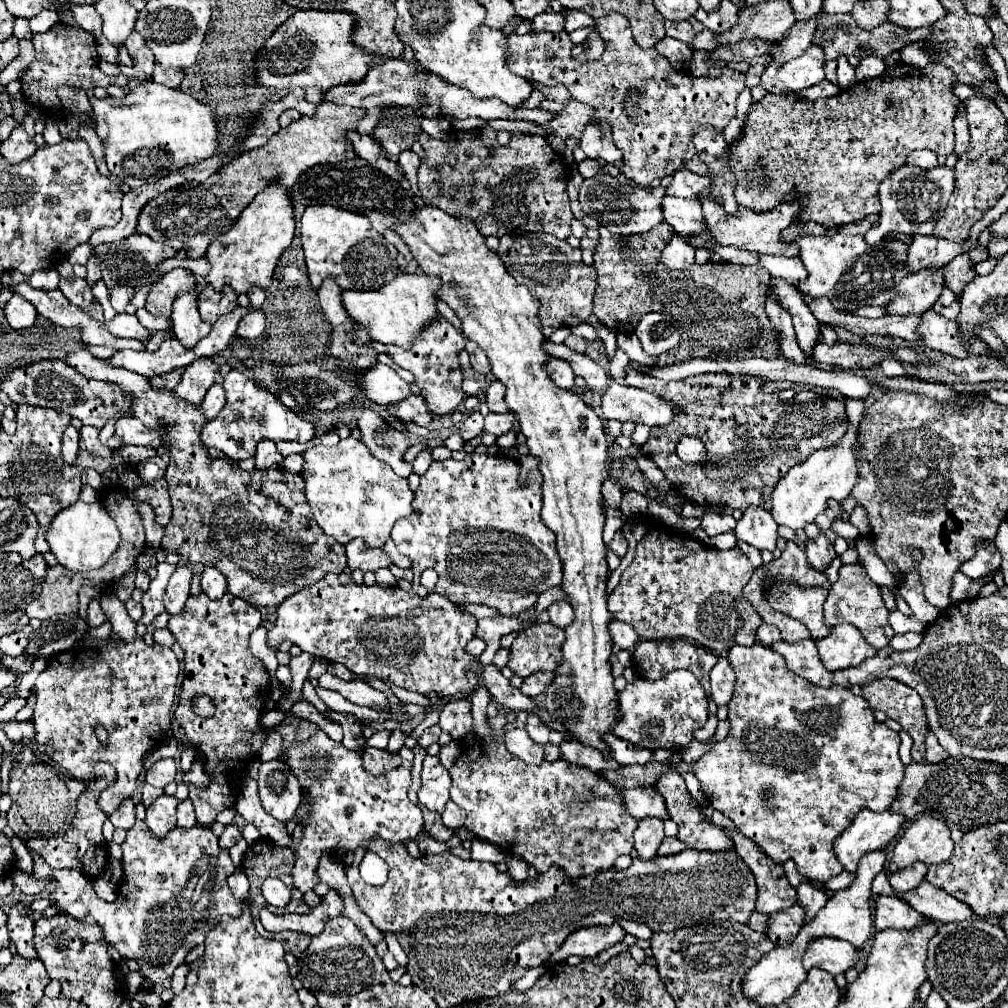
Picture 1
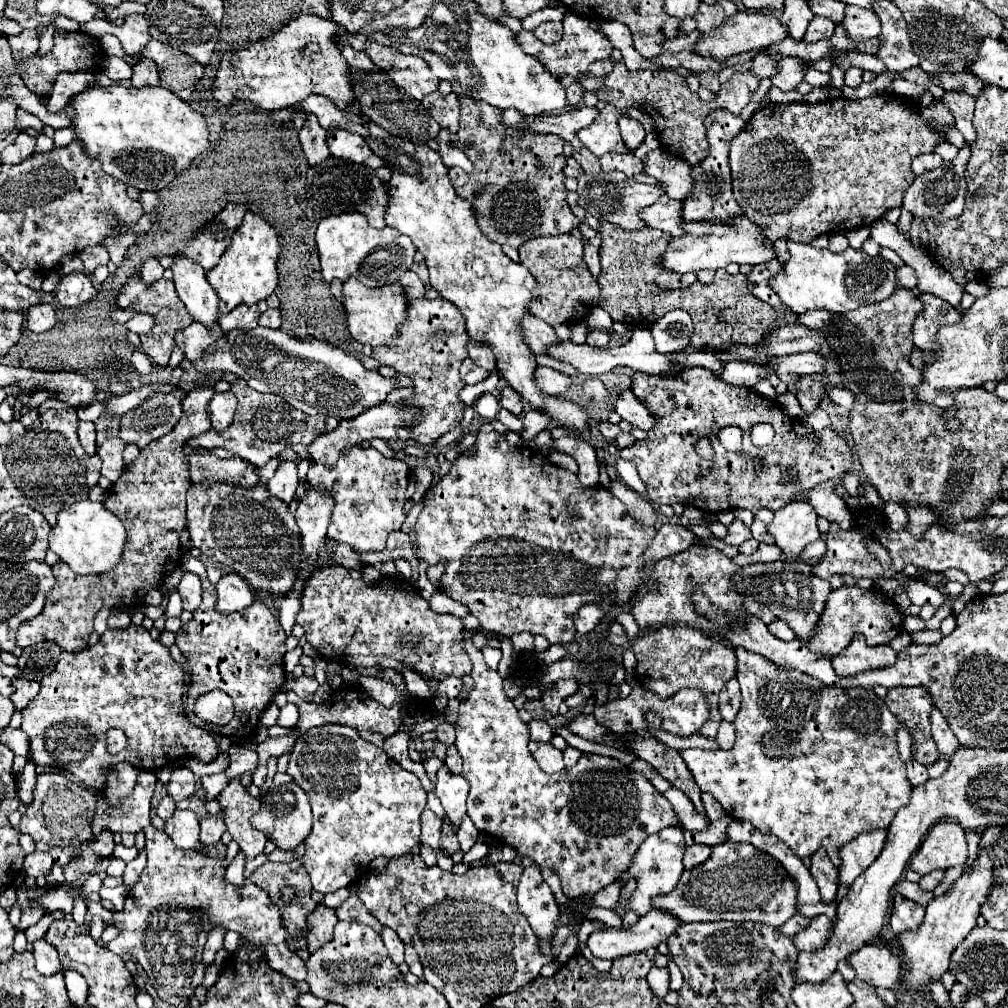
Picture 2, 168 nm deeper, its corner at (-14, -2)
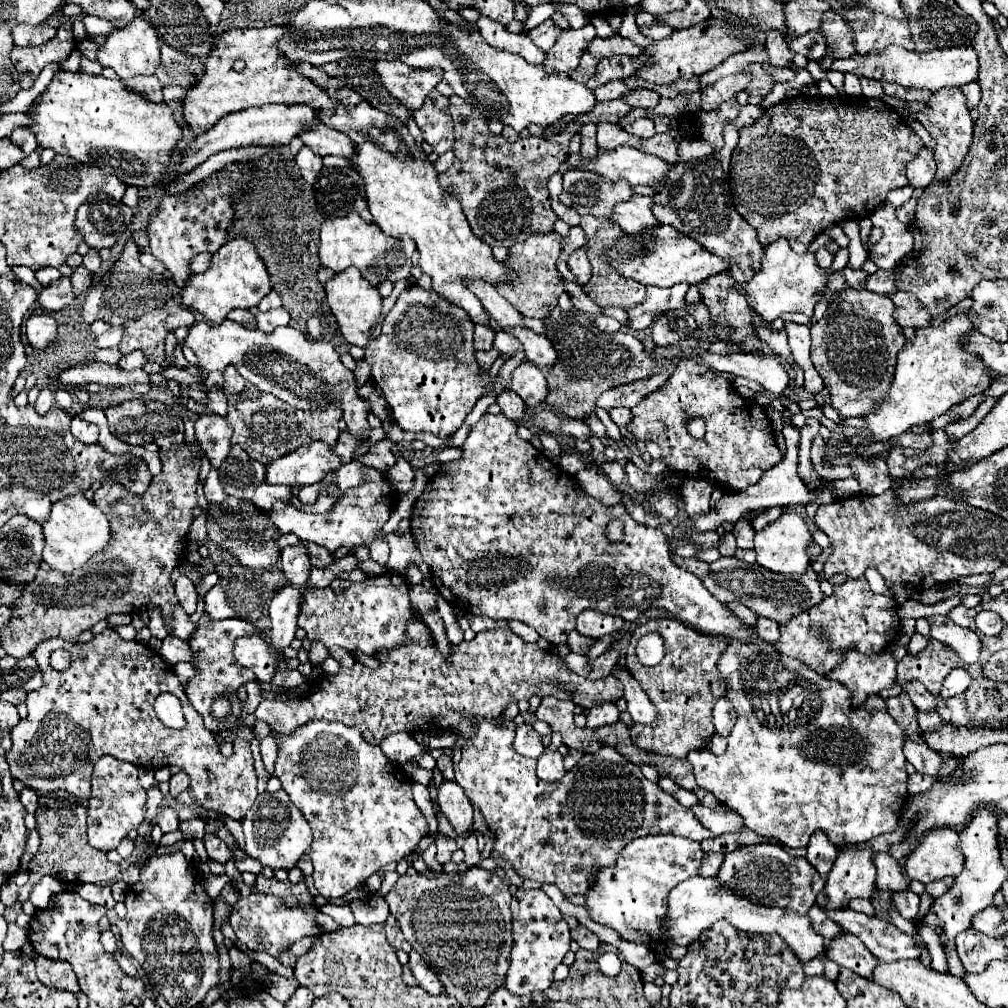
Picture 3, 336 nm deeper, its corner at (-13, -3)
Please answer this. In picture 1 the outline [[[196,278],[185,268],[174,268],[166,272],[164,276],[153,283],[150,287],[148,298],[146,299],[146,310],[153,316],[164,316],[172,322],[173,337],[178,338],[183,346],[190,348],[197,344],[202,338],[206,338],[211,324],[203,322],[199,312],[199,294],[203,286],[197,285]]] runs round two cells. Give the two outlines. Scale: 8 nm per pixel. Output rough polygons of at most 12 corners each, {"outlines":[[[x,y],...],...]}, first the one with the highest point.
{"outlines":[[[185,268],[153,283],[146,310],[170,319],[174,299],[197,285]],[[195,285],[174,299],[173,337],[190,348],[206,338],[211,324],[199,312]]]}

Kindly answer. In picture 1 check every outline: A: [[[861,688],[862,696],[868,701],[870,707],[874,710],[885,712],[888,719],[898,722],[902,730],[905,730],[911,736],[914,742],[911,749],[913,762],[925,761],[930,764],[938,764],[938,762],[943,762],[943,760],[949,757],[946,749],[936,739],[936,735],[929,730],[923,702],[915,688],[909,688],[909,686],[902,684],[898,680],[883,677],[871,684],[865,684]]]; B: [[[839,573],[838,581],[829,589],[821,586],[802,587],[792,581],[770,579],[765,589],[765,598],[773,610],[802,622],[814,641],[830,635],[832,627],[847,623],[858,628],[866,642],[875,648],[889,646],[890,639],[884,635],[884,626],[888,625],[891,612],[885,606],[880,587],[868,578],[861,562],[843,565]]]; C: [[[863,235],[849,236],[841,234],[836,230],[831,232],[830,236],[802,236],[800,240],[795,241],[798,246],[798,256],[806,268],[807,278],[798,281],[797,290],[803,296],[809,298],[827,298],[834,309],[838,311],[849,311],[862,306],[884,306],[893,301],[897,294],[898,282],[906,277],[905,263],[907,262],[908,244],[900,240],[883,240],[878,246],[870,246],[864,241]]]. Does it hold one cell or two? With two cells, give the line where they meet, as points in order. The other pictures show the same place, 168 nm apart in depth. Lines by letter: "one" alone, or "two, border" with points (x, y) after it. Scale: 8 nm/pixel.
A: two, border (928, 729), (924, 739), (925, 760)
B: two, border (829, 589), (822, 605), (822, 618), (831, 627)
C: one

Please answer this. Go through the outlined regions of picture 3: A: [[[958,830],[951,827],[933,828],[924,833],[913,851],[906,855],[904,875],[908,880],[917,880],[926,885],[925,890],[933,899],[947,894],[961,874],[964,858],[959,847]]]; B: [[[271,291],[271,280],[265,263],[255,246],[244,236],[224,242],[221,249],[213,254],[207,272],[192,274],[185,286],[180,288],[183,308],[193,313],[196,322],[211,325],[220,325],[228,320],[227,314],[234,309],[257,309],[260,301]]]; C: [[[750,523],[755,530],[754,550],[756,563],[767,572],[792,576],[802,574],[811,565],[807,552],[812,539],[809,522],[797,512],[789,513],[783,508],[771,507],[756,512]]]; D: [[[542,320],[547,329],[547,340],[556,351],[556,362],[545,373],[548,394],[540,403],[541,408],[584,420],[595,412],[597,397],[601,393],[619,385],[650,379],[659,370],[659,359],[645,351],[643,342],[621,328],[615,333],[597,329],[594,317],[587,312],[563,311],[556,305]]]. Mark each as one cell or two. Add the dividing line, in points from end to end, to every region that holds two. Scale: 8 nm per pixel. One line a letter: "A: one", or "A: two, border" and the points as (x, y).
A: two, border (954, 878), (945, 876), (938, 880), (932, 880), (926, 885)
B: one
C: two, border (785, 511), (770, 522), (755, 532)
D: one

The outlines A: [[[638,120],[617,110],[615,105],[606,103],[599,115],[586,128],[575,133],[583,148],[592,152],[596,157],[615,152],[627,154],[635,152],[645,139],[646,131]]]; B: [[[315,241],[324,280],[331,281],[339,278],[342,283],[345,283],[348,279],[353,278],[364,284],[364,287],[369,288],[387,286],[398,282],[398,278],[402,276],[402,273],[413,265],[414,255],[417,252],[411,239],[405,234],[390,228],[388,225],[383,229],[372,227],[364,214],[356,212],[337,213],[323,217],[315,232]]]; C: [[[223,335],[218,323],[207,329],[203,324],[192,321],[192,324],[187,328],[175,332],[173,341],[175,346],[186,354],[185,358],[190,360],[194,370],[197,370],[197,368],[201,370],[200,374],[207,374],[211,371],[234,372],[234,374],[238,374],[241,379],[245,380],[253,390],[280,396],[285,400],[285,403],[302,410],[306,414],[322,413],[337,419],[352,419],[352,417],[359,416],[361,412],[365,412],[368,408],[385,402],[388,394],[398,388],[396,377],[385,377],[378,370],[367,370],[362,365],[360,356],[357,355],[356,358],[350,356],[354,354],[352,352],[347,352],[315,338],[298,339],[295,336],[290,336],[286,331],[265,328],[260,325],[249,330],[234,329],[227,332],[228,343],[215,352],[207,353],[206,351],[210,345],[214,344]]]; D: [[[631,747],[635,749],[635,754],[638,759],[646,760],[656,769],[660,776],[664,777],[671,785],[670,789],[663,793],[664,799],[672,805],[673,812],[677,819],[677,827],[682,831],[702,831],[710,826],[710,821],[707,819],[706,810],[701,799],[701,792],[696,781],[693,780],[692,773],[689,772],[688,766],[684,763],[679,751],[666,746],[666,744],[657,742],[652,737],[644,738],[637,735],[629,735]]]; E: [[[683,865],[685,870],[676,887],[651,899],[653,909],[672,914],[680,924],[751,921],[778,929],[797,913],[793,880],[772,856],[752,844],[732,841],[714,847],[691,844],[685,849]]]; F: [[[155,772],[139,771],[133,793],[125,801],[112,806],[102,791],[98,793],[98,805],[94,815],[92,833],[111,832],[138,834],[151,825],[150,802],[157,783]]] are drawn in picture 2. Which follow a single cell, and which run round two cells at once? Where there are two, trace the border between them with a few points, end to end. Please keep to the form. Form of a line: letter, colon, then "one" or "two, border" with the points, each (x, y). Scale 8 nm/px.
A: two, border (622, 114), (617, 123), (621, 140), (629, 152)
B: one
C: one
D: two, border (671, 787), (677, 787), (689, 799), (695, 809), (706, 817)
E: two, border (712, 847), (709, 855), (701, 863), (685, 869)
F: one

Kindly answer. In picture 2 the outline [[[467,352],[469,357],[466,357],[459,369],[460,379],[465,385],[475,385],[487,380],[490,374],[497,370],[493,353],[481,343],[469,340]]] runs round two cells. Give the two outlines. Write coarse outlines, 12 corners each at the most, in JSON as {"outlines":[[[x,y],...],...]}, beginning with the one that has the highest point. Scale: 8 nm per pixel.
{"outlines":[[[469,340],[469,358],[483,370],[497,370],[493,353]],[[469,357],[459,369],[464,384],[478,384],[489,379],[487,372]]]}

